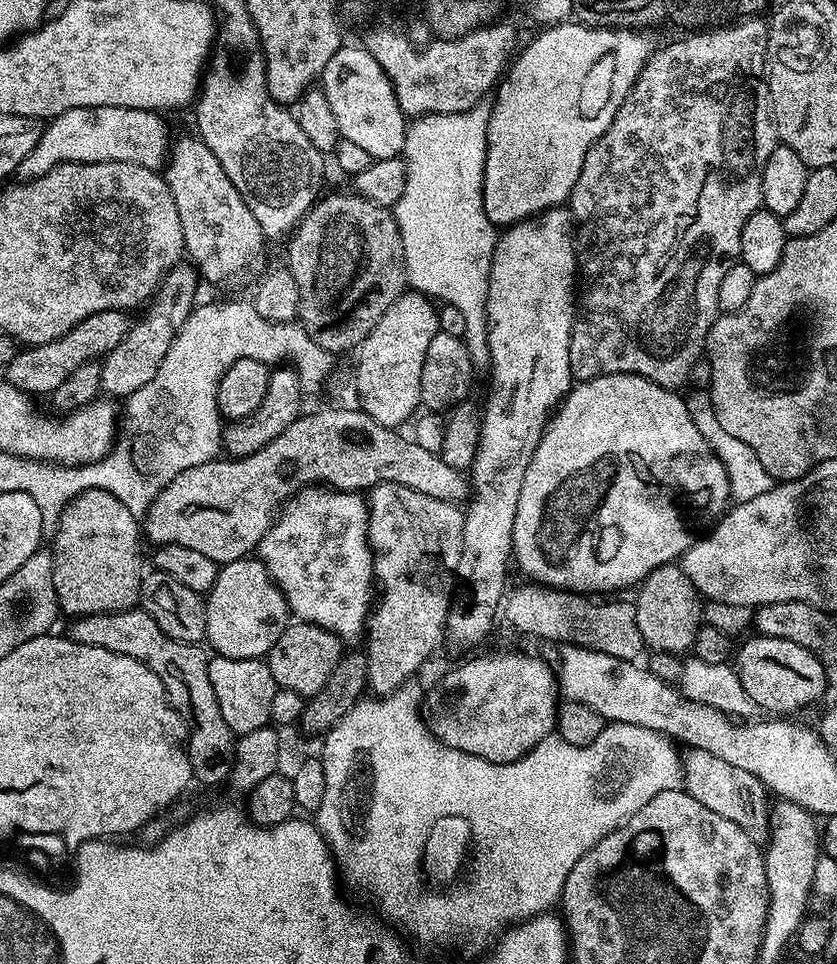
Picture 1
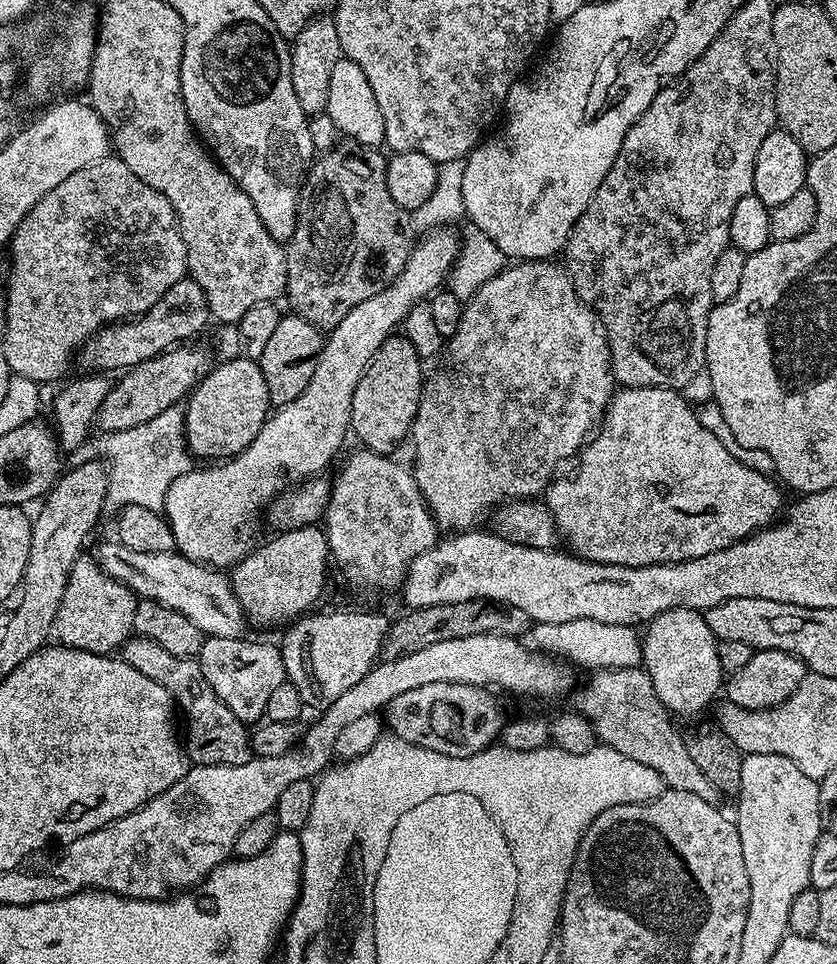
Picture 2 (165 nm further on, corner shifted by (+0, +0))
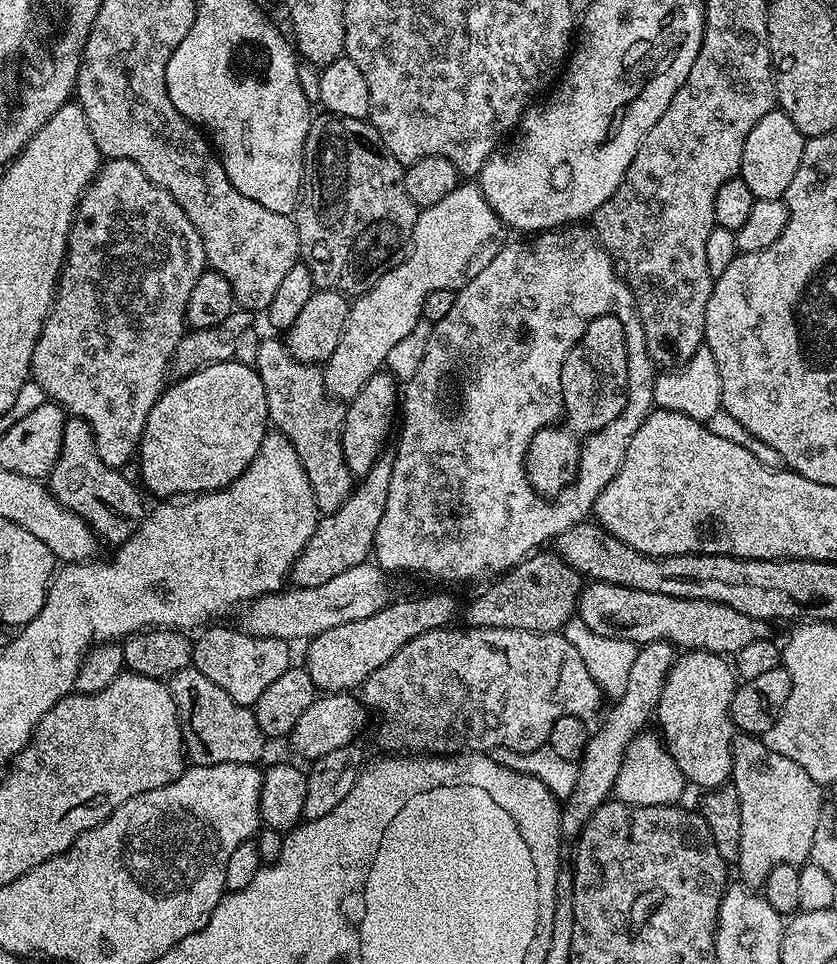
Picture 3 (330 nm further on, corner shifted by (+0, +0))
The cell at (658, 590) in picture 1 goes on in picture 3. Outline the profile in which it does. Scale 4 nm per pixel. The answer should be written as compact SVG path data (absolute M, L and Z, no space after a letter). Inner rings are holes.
M688 650L683 655L665 678L654 720L660 723L662 743L674 762L678 762L685 781L703 790L722 789L732 778L734 725L730 713L738 677L723 655L703 650Z

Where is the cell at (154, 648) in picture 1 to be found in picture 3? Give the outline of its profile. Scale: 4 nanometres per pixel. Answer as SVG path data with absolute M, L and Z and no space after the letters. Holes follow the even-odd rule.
M195 666L178 670L167 677L166 683L174 698L176 717L180 719L180 736L184 739L184 750L193 765L256 764L259 761L259 756L264 752L266 737L258 726L255 711L249 705L234 702L234 698L230 698L230 694L222 690L222 686L214 686L214 682L210 682L210 678L206 678L206 674L202 674Z

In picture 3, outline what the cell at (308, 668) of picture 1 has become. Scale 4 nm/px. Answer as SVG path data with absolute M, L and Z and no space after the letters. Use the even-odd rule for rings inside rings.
M432 592L429 596L412 596L409 600L393 599L382 610L370 614L370 618L358 618L358 622L342 622L342 626L334 626L334 630L322 630L322 634L313 636L307 641L308 653L305 654L302 664L307 668L317 689L325 693L356 690L363 685L366 678L370 678L370 674L374 674L374 670L378 670L378 666L390 662L390 658L394 658L394 654L398 654L398 650L402 650L406 642L418 638L418 634L426 634L430 630L438 630L451 625L455 621L452 620L455 616L457 619L458 604L456 608L456 600L448 592Z

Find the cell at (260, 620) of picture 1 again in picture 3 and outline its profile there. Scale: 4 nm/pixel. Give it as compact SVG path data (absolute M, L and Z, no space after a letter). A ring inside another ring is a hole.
M395 451L381 452L378 462L355 485L346 502L342 502L336 512L329 512L317 519L314 534L310 542L306 542L304 553L296 559L290 573L291 583L295 587L322 586L322 582L330 582L334 574L342 574L342 570L350 570L350 566L365 563L373 555L374 534L386 510L386 494L390 494L390 478L395 457Z

